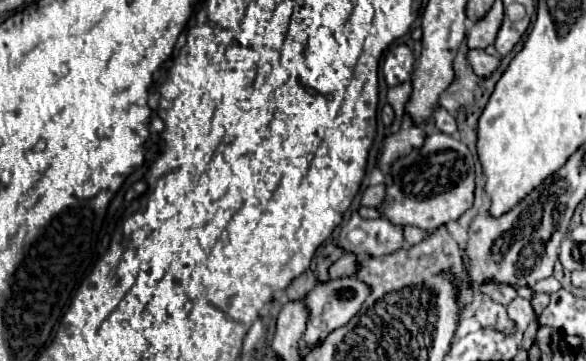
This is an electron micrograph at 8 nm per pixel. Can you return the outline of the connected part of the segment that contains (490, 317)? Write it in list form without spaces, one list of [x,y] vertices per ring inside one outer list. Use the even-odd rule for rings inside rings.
[[[483,295],[483,301],[475,313],[475,319],[483,325],[483,327],[495,327],[499,331],[507,331],[507,333],[515,333],[515,323],[511,323],[507,319],[507,311],[503,305],[493,303],[491,297]]]

